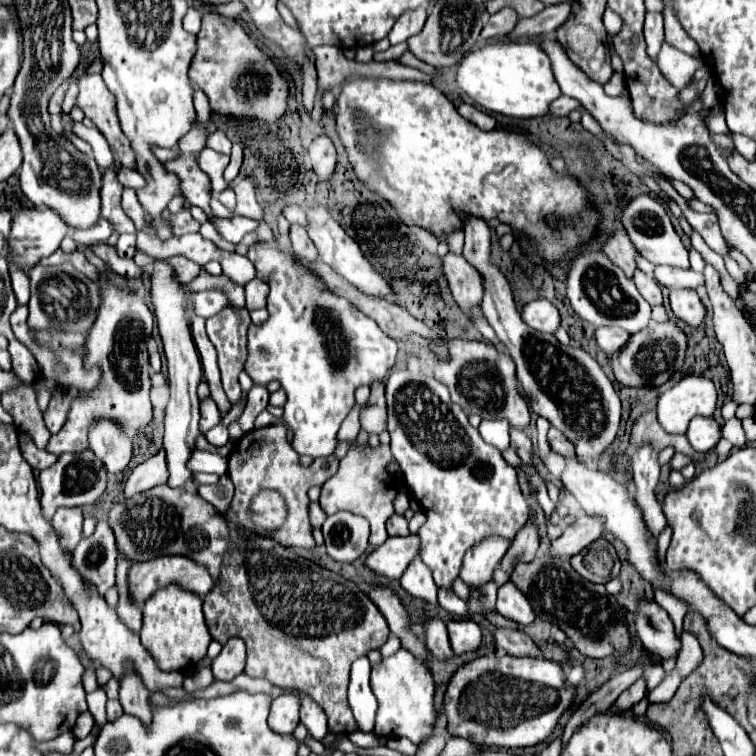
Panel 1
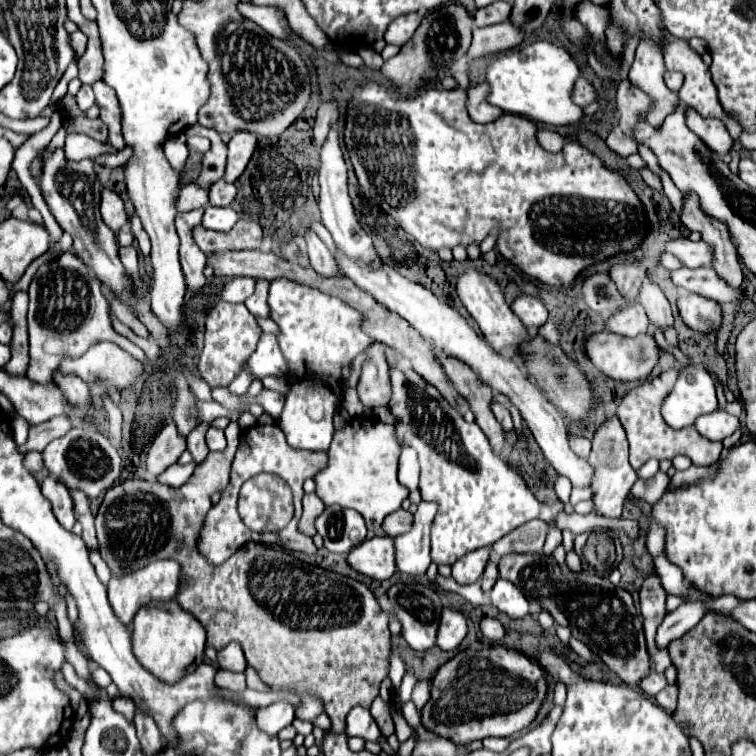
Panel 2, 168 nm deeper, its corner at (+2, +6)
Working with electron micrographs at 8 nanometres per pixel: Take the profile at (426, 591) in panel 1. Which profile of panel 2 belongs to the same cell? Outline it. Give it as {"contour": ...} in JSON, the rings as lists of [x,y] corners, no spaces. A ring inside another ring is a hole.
{"contour":[[[422,500],[414,514],[414,526],[406,534],[394,536],[396,548],[396,566],[404,574],[422,576],[426,574],[432,558],[430,558],[430,524],[436,516],[438,504]]]}

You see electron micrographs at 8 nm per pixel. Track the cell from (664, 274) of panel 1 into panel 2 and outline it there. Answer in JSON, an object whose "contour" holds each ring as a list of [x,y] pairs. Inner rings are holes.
{"contour":[[[680,268],[672,272],[672,280],[680,288],[716,300],[718,304],[726,304],[726,302],[738,304],[742,298],[742,290],[728,286],[728,282],[722,280],[714,268],[696,268],[696,270]]]}

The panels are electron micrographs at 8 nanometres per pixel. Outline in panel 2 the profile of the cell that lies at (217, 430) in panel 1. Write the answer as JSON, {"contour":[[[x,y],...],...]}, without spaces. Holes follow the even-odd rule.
{"contour":[[[208,428],[208,432],[206,432],[206,444],[208,444],[208,448],[210,448],[210,450],[224,450],[224,448],[226,448],[224,430]]]}

